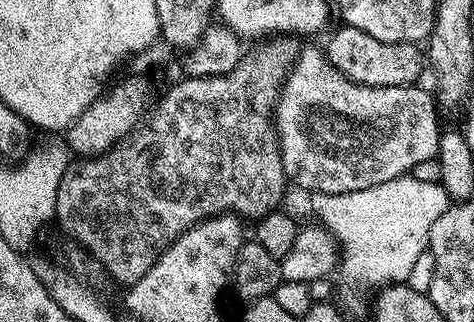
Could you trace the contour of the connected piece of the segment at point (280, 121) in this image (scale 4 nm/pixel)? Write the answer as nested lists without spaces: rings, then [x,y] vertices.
[[[322,47],[307,48],[303,53],[294,57],[293,63],[290,65],[289,71],[285,76],[285,83],[282,85],[281,91],[277,99],[277,111],[274,113],[273,125],[279,136],[279,153],[281,154],[281,162],[283,169],[287,175],[288,181],[292,185],[295,184],[299,188],[304,188],[307,194],[313,192],[324,192],[325,194],[349,194],[353,190],[369,190],[369,186],[381,186],[381,182],[389,182],[398,176],[411,174],[414,167],[419,162],[425,162],[426,159],[433,159],[439,154],[439,137],[441,135],[441,127],[439,128],[439,116],[434,95],[430,91],[427,92],[420,86],[365,86],[351,80],[337,68],[331,64],[327,57],[326,51]]]

